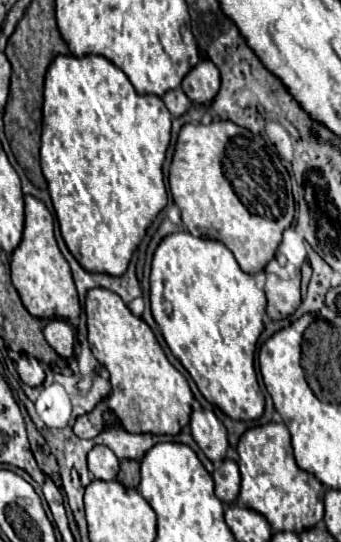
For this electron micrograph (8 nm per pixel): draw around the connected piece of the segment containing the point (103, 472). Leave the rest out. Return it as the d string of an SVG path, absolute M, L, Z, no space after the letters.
M95 445L87 455L87 463L95 479L111 481L119 471L119 459L107 445Z

